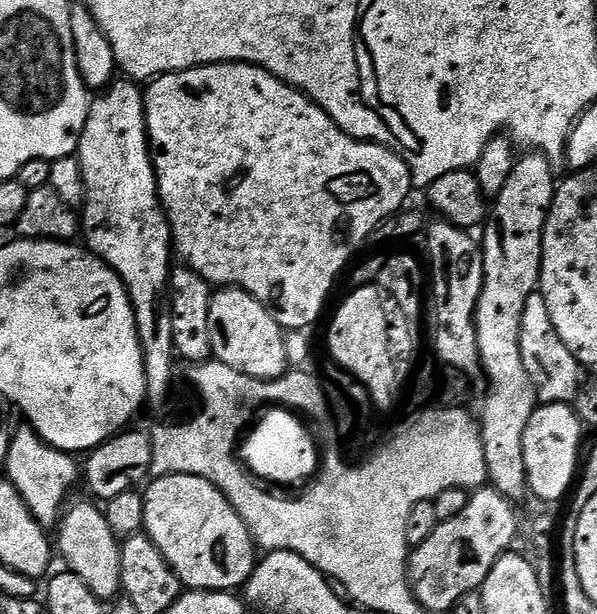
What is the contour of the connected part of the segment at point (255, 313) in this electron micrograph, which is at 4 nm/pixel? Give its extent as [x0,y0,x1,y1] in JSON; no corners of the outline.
[210,287,290,379]

